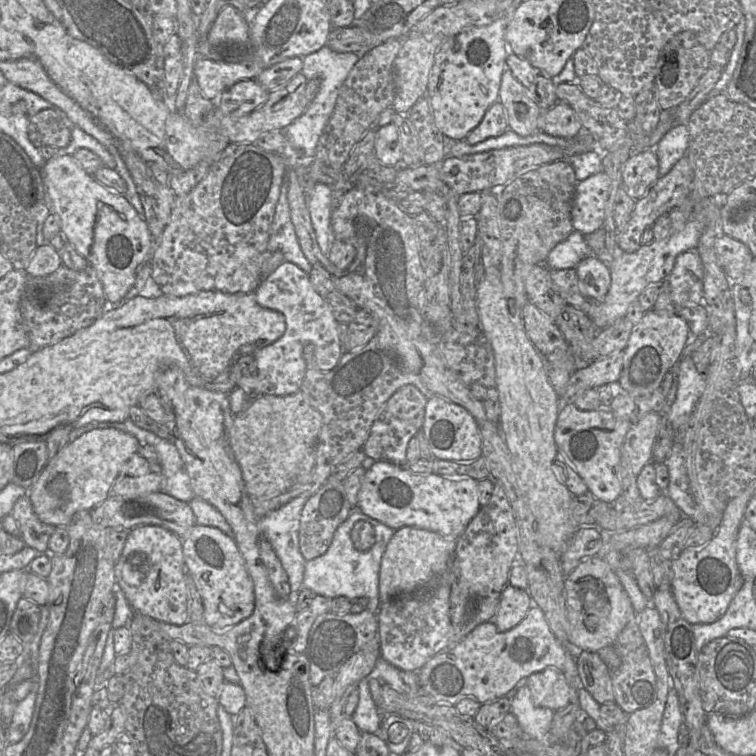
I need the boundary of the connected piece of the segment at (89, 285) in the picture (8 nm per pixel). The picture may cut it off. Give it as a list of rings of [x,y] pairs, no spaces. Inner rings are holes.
[[[61,264],[49,275],[27,276],[20,311],[30,340],[28,349],[37,351],[92,325],[107,310],[108,305],[103,286],[89,265],[82,271],[74,271]]]

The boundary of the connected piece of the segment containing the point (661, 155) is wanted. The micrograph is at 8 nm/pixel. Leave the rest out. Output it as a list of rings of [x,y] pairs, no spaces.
[[[675,125],[657,143],[654,151],[659,162],[659,175],[666,175],[687,154],[689,133],[686,125]]]

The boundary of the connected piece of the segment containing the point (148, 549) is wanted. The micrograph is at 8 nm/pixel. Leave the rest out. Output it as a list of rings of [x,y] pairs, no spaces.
[[[148,525],[130,530],[121,556],[115,563],[116,584],[133,610],[172,625],[183,625],[188,622],[189,592],[184,579],[185,571],[187,567],[184,563],[182,539],[160,526]]]

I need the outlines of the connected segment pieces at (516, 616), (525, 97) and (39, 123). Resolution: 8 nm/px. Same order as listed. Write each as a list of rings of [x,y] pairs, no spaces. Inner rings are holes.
[[[508,584],[502,592],[496,615],[489,621],[494,622],[500,632],[517,626],[530,609],[529,588],[518,589]]]
[[[508,68],[502,74],[499,102],[506,110],[508,129],[521,137],[541,132],[538,129],[538,119],[543,111]]]
[[[44,109],[29,120],[28,138],[37,148],[42,146],[63,148],[71,141],[71,131],[54,110]]]

